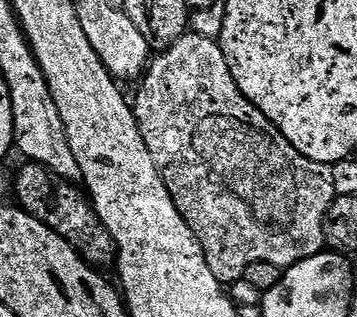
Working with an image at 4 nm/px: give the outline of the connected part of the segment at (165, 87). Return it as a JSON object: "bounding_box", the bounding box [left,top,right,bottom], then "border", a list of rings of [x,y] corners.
{"bounding_box":[133,32,337,284],"border":[[[194,32],[181,35],[173,45],[156,53],[150,59],[138,86],[139,91],[136,92],[135,98],[133,97],[133,109],[141,136],[153,156],[153,164],[157,164],[157,172],[161,176],[177,212],[181,212],[181,216],[187,221],[189,228],[193,228],[203,249],[205,260],[209,264],[213,276],[217,276],[219,282],[230,284],[230,282],[236,281],[238,283],[242,279],[245,268],[249,268],[249,264],[264,262],[286,268],[301,260],[309,260],[309,256],[324,253],[327,245],[323,227],[325,216],[329,212],[333,200],[337,197],[334,169],[317,160],[309,160],[305,156],[301,156],[301,152],[297,152],[297,148],[293,148],[293,144],[289,144],[289,140],[285,140],[285,136],[281,136],[278,128],[244,96],[241,88],[237,88],[237,80],[233,80],[233,72],[225,60],[225,52],[214,37],[206,38],[205,35],[194,34]]]}

